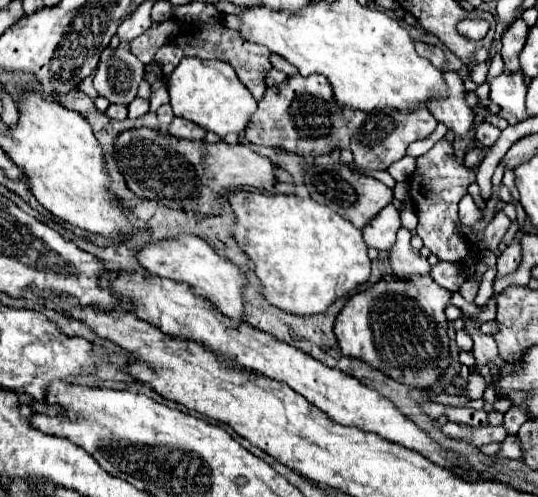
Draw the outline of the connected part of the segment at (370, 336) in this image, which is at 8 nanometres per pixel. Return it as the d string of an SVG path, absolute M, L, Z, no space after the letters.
M383 276L367 292L353 294L335 320L335 336L345 356L363 360L393 380L429 388L451 362L445 306L451 294L427 278Z

